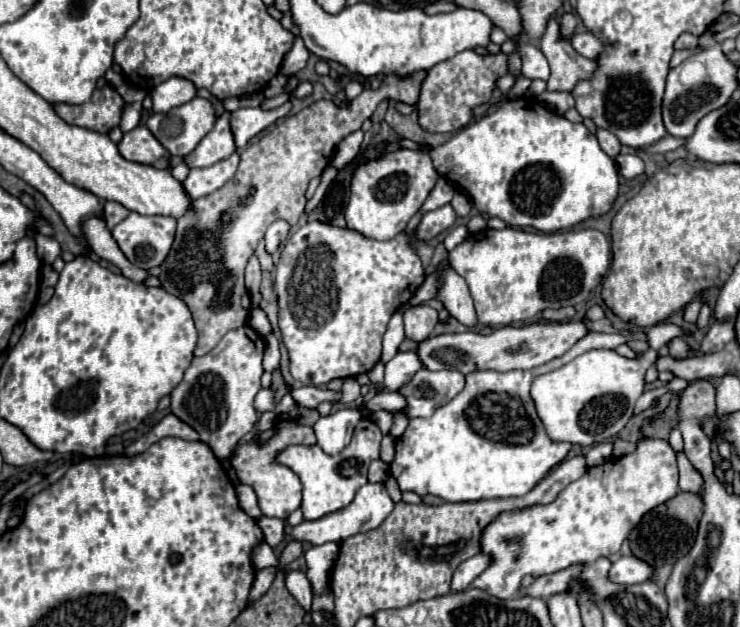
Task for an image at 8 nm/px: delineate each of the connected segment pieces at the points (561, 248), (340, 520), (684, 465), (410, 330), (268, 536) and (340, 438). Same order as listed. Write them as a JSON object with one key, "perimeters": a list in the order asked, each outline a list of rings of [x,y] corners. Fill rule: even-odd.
{"perimeters":[[[[506,227],[502,231],[484,229],[466,237],[454,251],[450,251],[452,269],[466,279],[480,325],[504,327],[516,321],[534,317],[544,309],[560,309],[578,305],[588,299],[592,289],[596,289],[610,269],[610,241],[604,233],[596,229],[578,231],[558,231],[558,233],[528,233],[516,227]]],[[[366,483],[362,489],[358,489],[354,501],[346,509],[342,509],[338,513],[330,513],[330,515],[318,519],[318,521],[302,521],[298,527],[294,527],[292,537],[298,539],[298,541],[304,539],[304,541],[308,541],[312,545],[324,545],[328,541],[342,543],[346,537],[376,529],[390,515],[392,509],[394,509],[394,503],[392,503],[384,483]]],[[[678,451],[676,457],[678,457],[678,469],[680,469],[680,489],[682,491],[700,493],[702,491],[702,477],[700,477],[700,473],[692,467],[692,463],[688,461],[688,457],[682,451]]],[[[428,305],[410,307],[404,313],[404,331],[406,331],[406,337],[410,337],[416,343],[420,343],[426,337],[430,337],[430,333],[432,333],[436,323],[438,323],[438,313],[436,313],[436,309],[428,307]]],[[[260,517],[260,527],[264,531],[264,541],[270,547],[278,547],[284,539],[284,527],[286,521],[284,519],[276,519],[276,517]]],[[[346,407],[340,411],[334,411],[326,417],[320,417],[314,425],[318,445],[328,453],[336,455],[340,453],[352,439],[354,427],[360,421],[360,411],[356,407]]]]}

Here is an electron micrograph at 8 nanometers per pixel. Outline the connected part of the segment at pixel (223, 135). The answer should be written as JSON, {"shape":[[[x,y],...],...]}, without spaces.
{"shape":[[[224,111],[216,123],[214,129],[200,141],[200,145],[186,157],[186,163],[190,167],[210,167],[228,155],[236,151],[234,135],[230,129],[230,111]]]}

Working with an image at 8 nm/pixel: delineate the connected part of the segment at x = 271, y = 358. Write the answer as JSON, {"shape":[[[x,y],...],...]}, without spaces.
{"shape":[[[268,333],[266,337],[266,353],[264,353],[264,369],[266,371],[274,371],[274,369],[278,369],[278,365],[280,365],[280,349],[278,349],[278,339],[276,339],[276,335],[274,333]]]}

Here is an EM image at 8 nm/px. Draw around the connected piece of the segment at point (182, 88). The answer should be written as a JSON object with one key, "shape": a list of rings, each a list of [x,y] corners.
{"shape":[[[172,77],[164,83],[160,83],[152,91],[152,103],[154,103],[154,113],[166,113],[190,99],[196,97],[196,87],[182,79],[182,77]]]}

